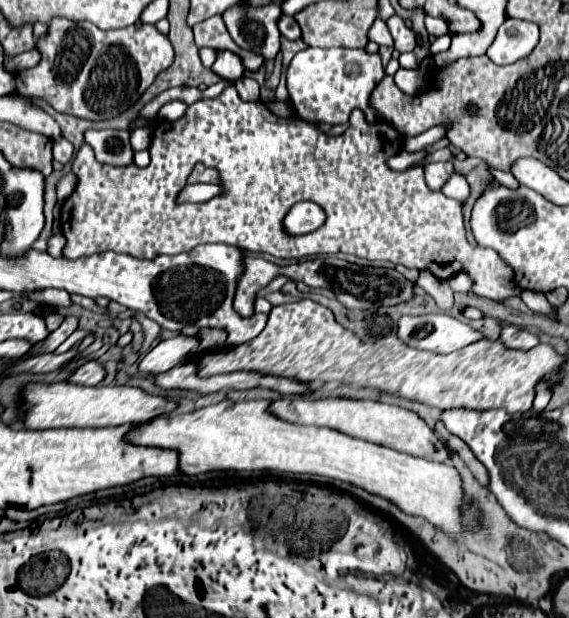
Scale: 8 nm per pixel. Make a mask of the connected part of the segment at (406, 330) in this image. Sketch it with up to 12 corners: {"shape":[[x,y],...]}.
{"shape":[[437,312],[403,316],[397,336],[411,348],[455,352],[481,332]]}

